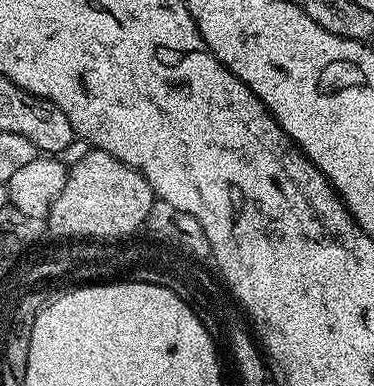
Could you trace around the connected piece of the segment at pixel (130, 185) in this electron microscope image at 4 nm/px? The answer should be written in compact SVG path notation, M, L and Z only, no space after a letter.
M91 148L75 165L69 166L64 189L52 203L46 213L44 225L50 228L54 239L126 239L137 234L145 226L148 211L152 211L155 195L152 187L144 179L140 171L136 171L128 163L120 163L116 155L108 155L108 151Z

